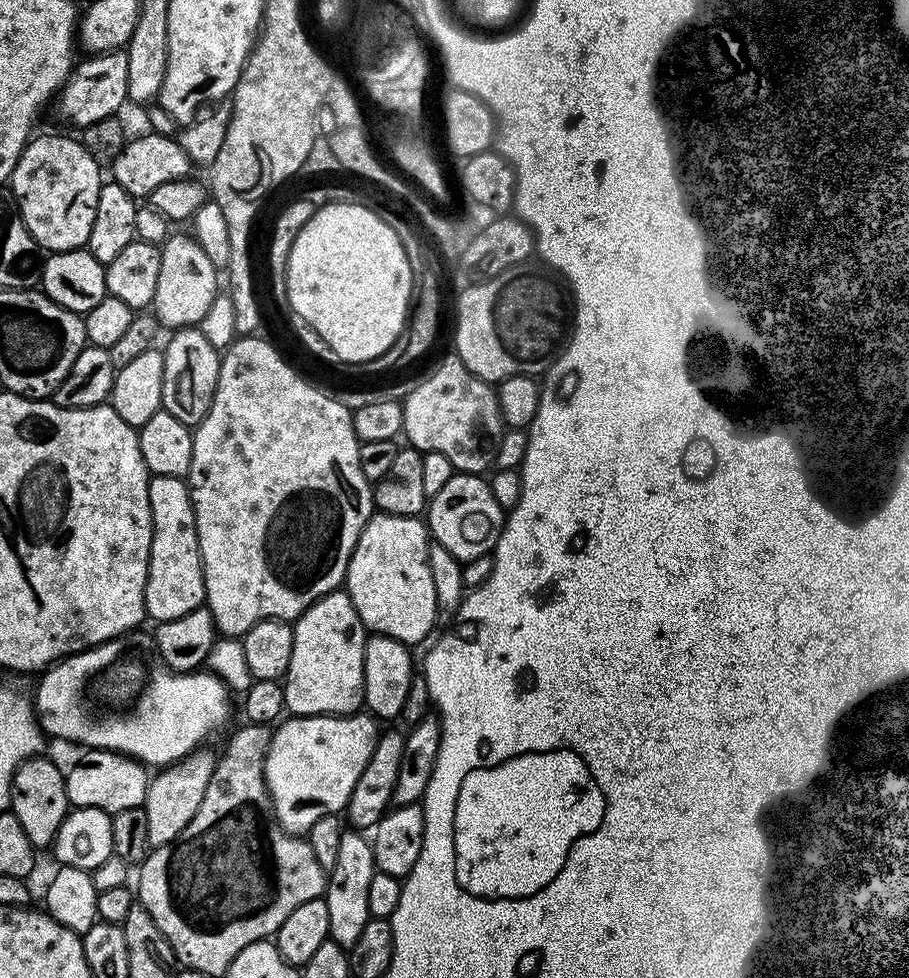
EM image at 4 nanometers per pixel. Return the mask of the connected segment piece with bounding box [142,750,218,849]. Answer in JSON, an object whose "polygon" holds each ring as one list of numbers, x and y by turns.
{"polygon":[[194,751,189,756,183,756,175,764,161,767,157,771,160,773,157,776,155,773,149,779,146,798,142,805,149,821,149,849,161,848,174,842,174,838,178,838,178,834,186,830,190,818,198,814,198,806,202,806,202,798,206,798,206,786,210,786,210,778,214,774,218,759,217,753,204,751]]}

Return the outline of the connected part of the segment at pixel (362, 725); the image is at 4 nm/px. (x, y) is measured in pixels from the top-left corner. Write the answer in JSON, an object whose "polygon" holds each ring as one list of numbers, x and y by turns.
{"polygon":[[368,714,292,716,273,731,264,777,272,809,286,831,306,834,318,818,345,811,351,791,375,748,378,737,375,723]]}

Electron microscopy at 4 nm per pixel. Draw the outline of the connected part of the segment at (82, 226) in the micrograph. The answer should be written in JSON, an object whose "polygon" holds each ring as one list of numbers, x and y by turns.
{"polygon":[[38,136,29,139,10,177,10,191,16,197,20,217,41,249,49,253,83,249,94,227,94,210,98,210,101,165,79,139]]}

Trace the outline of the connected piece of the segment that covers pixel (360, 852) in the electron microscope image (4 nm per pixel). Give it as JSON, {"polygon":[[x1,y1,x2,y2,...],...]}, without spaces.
{"polygon":[[346,830,342,834,342,843,338,849,338,862,327,873,328,887,324,890,323,899,326,911,330,914,328,939,346,950,358,942,366,922,370,919,370,878,377,872,372,841,363,831]]}

